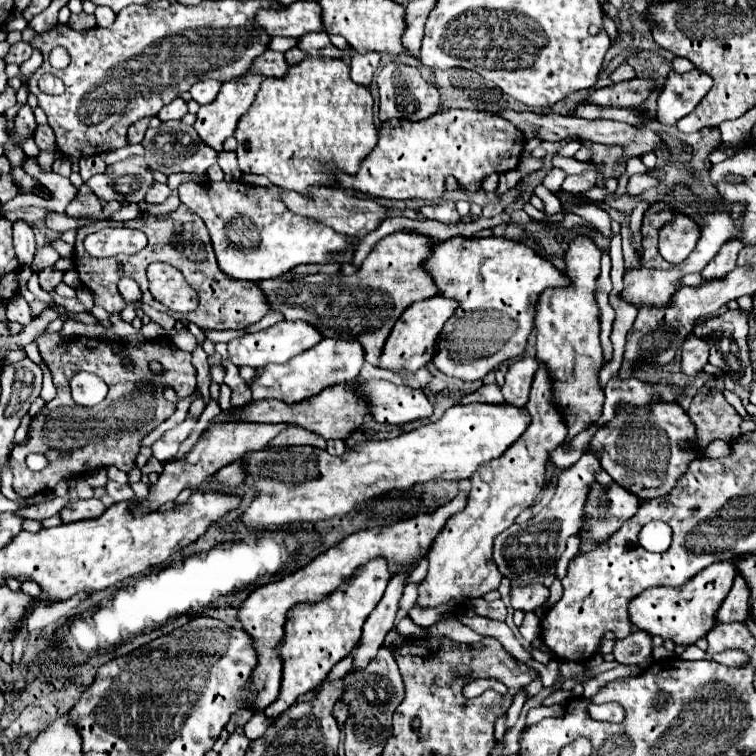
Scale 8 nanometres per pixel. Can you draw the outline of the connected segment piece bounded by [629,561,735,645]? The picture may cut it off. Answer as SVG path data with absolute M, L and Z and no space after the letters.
M719 561L697 573L683 587L647 589L639 597L635 597L635 601L631 601L631 609L629 609L631 621L635 627L639 627L649 635L671 639L675 645L693 645L697 639L705 637L717 625L715 615L723 599L731 591L733 579L735 579L735 567L731 563Z

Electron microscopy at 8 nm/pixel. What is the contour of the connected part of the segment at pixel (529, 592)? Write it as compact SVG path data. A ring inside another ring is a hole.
M541 583L525 585L525 587L511 587L511 607L521 611L535 611L539 609L549 597L549 589Z

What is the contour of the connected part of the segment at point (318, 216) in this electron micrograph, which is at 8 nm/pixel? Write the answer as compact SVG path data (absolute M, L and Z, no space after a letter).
M313 185L307 189L305 195L297 193L297 191L289 191L289 189L281 189L277 187L281 201L287 205L289 211L321 221L323 225L331 225L337 233L343 235L359 235L365 237L367 233L371 233L373 229L379 227L379 223L385 219L385 207L381 207L379 203L375 203L373 199L361 199L355 197L351 193L347 193L341 187L325 187L325 185Z

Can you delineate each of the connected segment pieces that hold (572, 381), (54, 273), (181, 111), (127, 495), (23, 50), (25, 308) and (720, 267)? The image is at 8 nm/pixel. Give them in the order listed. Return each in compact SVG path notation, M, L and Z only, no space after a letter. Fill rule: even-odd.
M577 235L571 243L569 249L565 251L565 275L571 279L569 287L557 287L557 289L545 289L539 295L537 301L537 315L535 315L535 327L537 327L537 359L547 365L551 379L553 379L553 401L555 405L563 411L565 421L569 425L569 437L571 441L579 431L587 429L591 423L595 423L601 417L601 407L603 407L603 391L599 387L599 369L603 365L603 349L599 343L599 317L601 311L597 307L595 299L595 283L601 271L599 265L601 251L595 245L593 239L585 235Z
M47 267L47 269L39 271L39 285L41 285L43 291L53 293L55 287L61 283L61 277L63 277L61 271L57 271L57 269L53 269L53 267Z
M177 97L175 101L171 101L169 105L165 105L161 111L159 111L159 119L161 121L169 121L169 119L181 119L183 115L187 113L187 103L181 99L181 97Z
M108 480L105 489L107 493L114 499L116 503L133 499L133 491L129 489L128 484L120 484L112 480ZM111 489L111 491L109 491Z
M19 41L19 43L11 45L9 55L5 57L5 63L15 63L15 65L21 65L23 61L27 61L27 59L31 57L31 51L33 51L31 43L27 43L27 41Z
M21 295L15 296L8 302L6 316L9 321L21 323L24 326L32 322L33 316L29 304Z
M733 241L731 245L723 245L723 249L719 251L719 257L715 257L715 261L711 261L707 265L707 269L703 269L701 277L705 281L719 281L723 277L727 277L735 265L737 265L737 253L743 249L743 245L739 245L739 241Z

